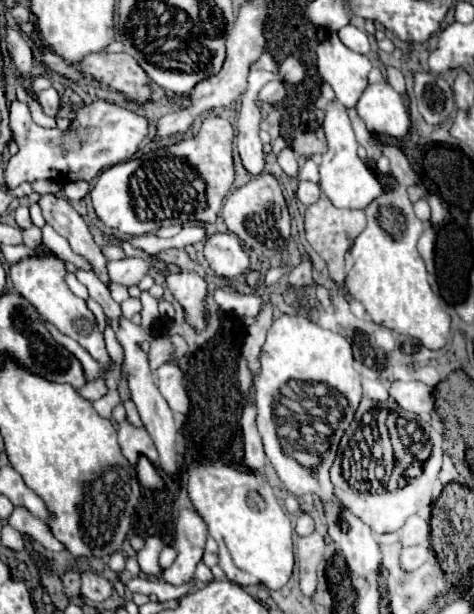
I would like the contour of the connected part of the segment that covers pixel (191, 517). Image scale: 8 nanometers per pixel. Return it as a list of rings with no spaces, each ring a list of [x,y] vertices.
[[[180,508],[178,516],[176,516],[176,550],[178,550],[178,556],[176,556],[174,564],[162,572],[160,580],[174,584],[174,586],[180,586],[180,584],[192,580],[194,568],[202,558],[204,544],[206,544],[206,522],[202,520],[202,516],[194,508]]]

